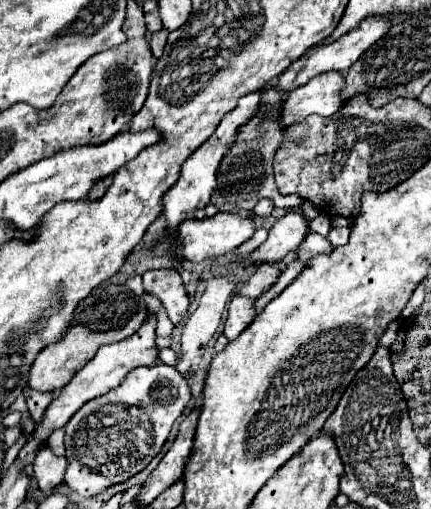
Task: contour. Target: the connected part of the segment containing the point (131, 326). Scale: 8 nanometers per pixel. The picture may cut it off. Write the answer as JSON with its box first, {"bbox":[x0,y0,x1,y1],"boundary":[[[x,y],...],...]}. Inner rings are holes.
{"bbox":[29,284,149,392],"boundary":[[[111,284],[105,288],[97,288],[93,292],[93,296],[85,298],[77,306],[67,336],[61,342],[49,344],[45,350],[39,352],[35,364],[31,366],[31,372],[29,372],[29,388],[39,390],[39,392],[61,390],[75,376],[75,372],[79,368],[83,368],[95,356],[99,346],[113,344],[113,342],[133,336],[141,328],[141,324],[145,322],[147,316],[149,316],[149,310],[147,310],[143,298],[137,296],[133,290],[129,290],[127,286]]]}

